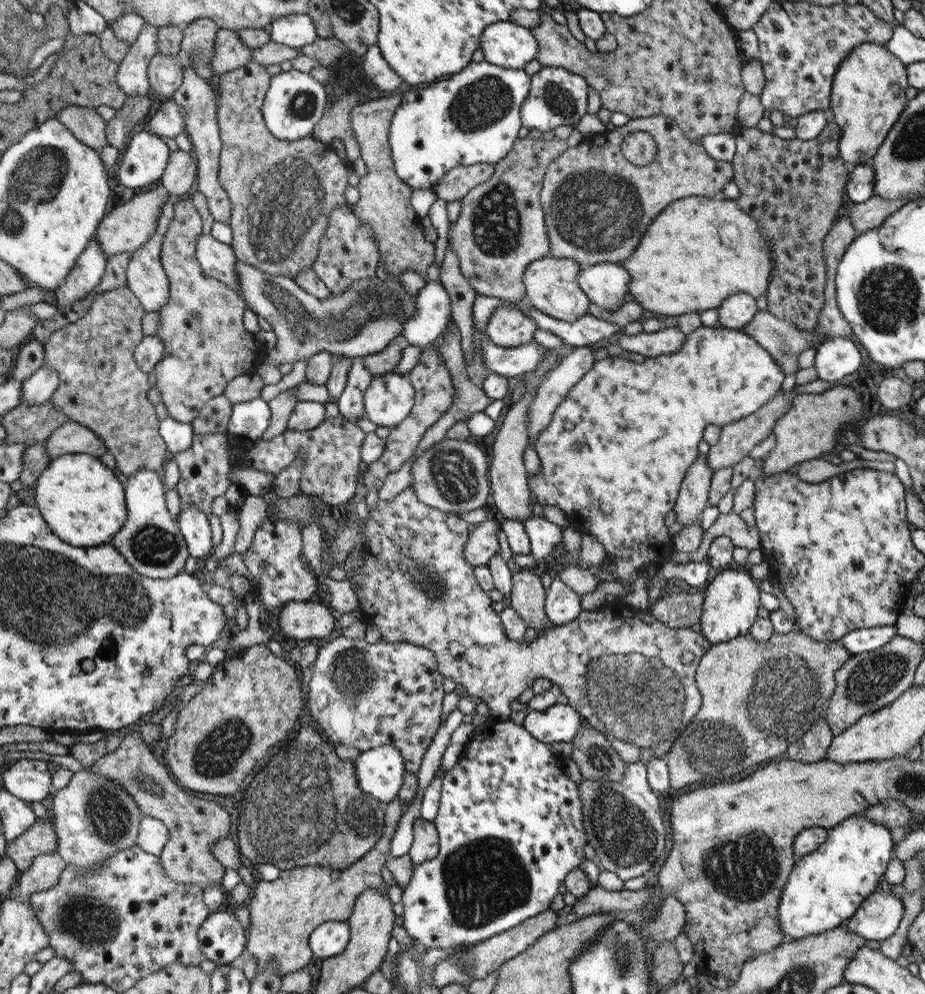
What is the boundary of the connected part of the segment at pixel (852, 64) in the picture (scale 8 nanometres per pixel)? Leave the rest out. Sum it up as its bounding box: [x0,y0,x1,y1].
[831,44,907,168]

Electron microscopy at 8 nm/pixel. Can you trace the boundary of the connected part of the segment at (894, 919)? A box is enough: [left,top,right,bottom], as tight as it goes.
[847,882,903,942]

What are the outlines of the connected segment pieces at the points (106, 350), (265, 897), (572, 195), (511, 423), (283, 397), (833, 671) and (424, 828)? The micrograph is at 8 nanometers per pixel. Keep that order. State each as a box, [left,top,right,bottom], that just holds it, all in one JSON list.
[[43,286,165,478],[245,796,405,976],[541,116,735,264],[491,352,557,522],[261,384,299,440],[663,630,853,788],[409,820,439,866]]

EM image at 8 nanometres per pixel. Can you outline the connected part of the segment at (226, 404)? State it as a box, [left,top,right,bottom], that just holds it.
[193,394,233,434]

